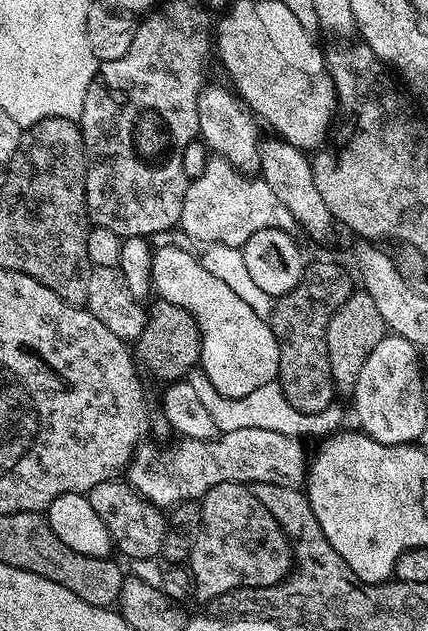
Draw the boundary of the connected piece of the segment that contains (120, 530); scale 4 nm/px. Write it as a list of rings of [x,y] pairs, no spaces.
[[[122,479],[96,483],[96,487],[90,489],[88,496],[92,503],[92,511],[96,511],[100,519],[104,519],[104,527],[108,527],[117,552],[122,552],[130,561],[152,560],[161,554],[168,517],[159,506],[145,501]]]

